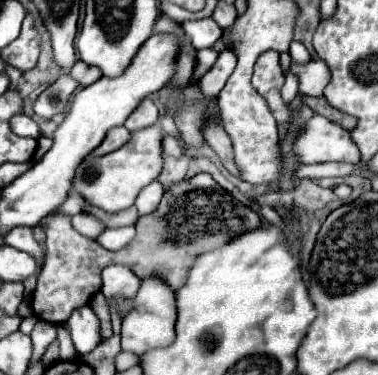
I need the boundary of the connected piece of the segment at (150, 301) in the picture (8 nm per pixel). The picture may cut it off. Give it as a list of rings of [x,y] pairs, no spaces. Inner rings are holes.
[[[147,278],[141,282],[137,296],[131,300],[131,310],[123,318],[121,348],[139,356],[147,350],[169,346],[175,338],[175,318],[175,294],[169,290],[169,286],[165,286],[165,282],[161,282],[161,278]]]

